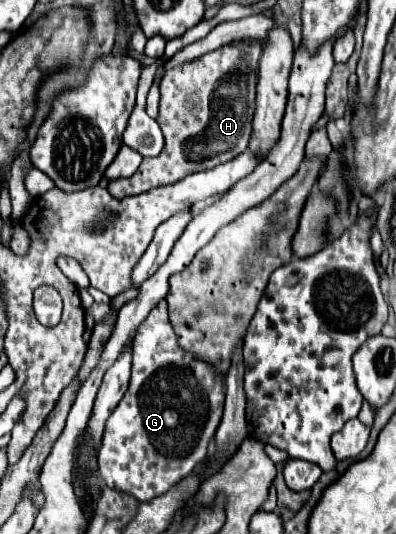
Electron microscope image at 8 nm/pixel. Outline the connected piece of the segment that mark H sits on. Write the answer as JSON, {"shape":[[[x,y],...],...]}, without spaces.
{"shape":[[[260,44],[222,46],[166,70],[160,82],[160,116],[156,118],[166,144],[156,158],[144,158],[134,176],[112,180],[108,192],[118,199],[140,194],[156,186],[174,184],[192,172],[210,170],[242,154],[252,132],[260,52]]]}

